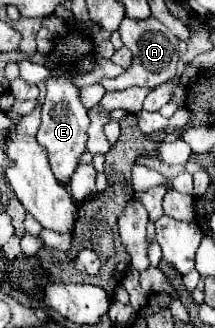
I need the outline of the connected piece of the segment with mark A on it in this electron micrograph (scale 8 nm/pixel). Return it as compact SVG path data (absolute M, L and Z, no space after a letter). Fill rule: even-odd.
M124 18L118 28L122 42L132 50L132 66L118 78L102 78L100 86L104 86L106 92L116 92L116 90L126 90L130 86L146 86L146 88L156 88L164 82L168 82L178 64L178 38L156 18L146 18L146 20L132 20Z

